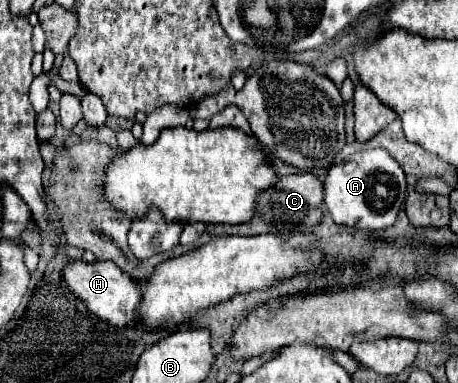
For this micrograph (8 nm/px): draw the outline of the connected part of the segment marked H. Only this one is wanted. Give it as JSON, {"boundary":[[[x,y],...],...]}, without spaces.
{"boundary":[[[70,260],[62,270],[62,282],[78,300],[86,302],[88,310],[96,314],[100,320],[112,326],[128,326],[136,322],[136,306],[140,304],[142,290],[114,262],[90,264],[84,260]]]}

